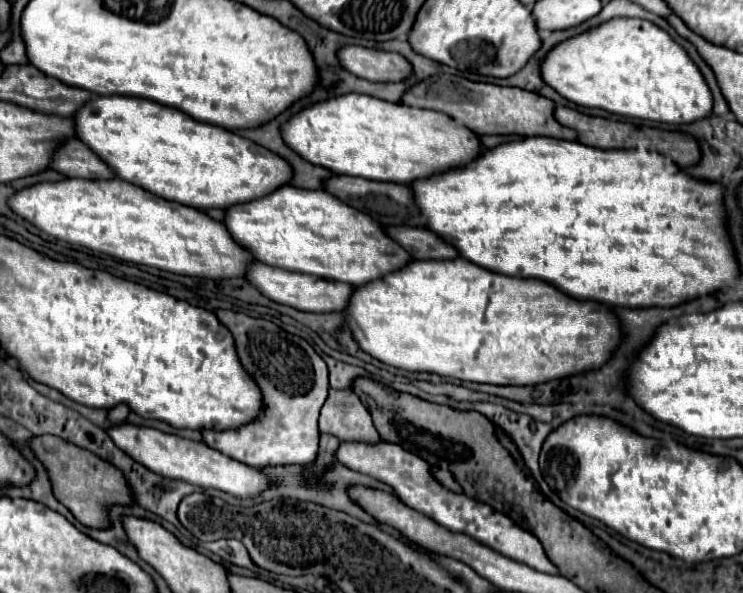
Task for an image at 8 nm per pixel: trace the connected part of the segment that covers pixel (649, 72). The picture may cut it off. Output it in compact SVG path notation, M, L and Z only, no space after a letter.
M613 19L601 27L583 31L571 39L557 43L541 59L541 79L553 87L561 97L581 107L597 107L615 115L651 119L661 123L691 123L707 117L713 107L711 91L689 59L683 47L679 47L663 29L645 19Z

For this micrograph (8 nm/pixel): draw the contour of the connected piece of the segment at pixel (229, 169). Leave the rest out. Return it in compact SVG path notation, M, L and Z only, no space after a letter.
M93 97L81 113L75 117L77 137L93 149L101 159L111 165L117 177L139 185L163 199L177 201L181 205L197 207L197 209L225 209L237 203L249 203L253 199L261 199L277 191L281 185L287 185L293 177L293 167L279 157L277 153L257 147L257 143L227 131L223 127L197 121L183 111L173 107L163 107L161 103L151 103L139 97Z

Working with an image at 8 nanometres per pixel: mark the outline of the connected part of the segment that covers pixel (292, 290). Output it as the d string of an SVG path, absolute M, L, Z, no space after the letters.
M253 261L247 271L247 279L269 299L295 307L299 311L313 311L313 313L329 313L329 311L345 311L351 301L353 285L341 283L341 281L331 281L331 279L321 279L321 277L309 277L305 273L289 273L287 269L277 269L259 261Z

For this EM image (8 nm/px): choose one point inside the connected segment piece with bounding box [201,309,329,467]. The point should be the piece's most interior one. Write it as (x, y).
(281, 364)

